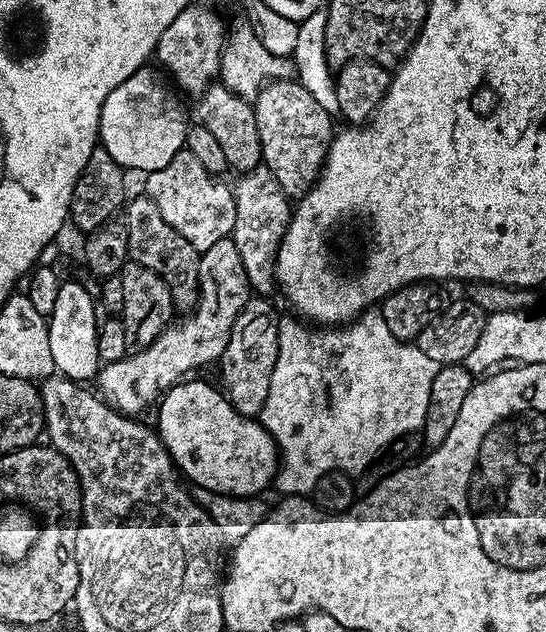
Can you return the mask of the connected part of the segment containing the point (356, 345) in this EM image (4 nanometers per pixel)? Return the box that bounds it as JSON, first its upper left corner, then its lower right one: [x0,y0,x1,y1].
[258,311,440,495]

